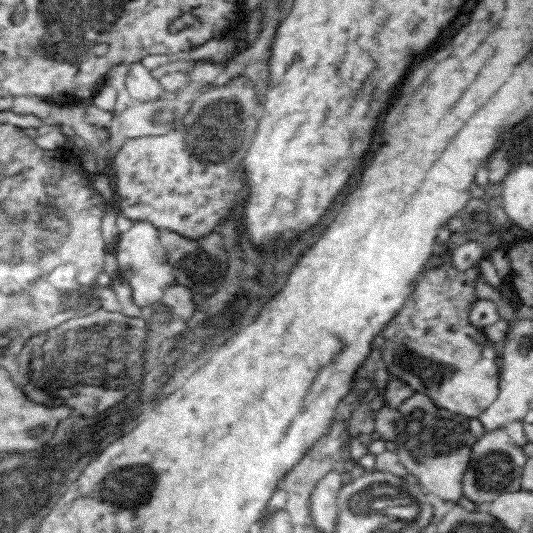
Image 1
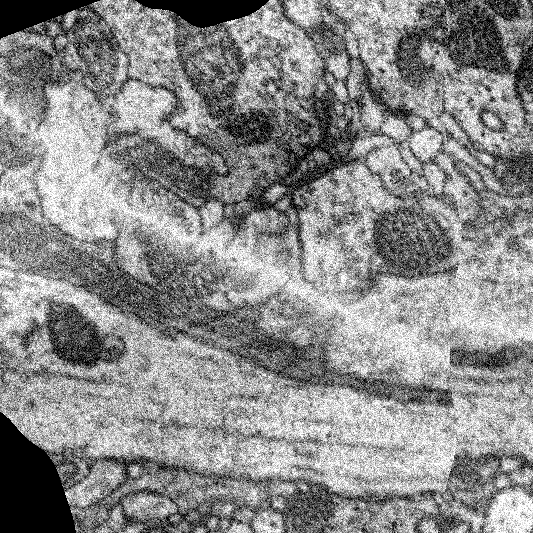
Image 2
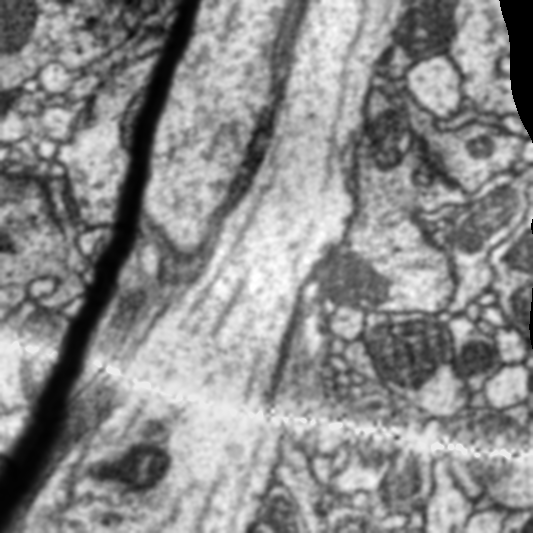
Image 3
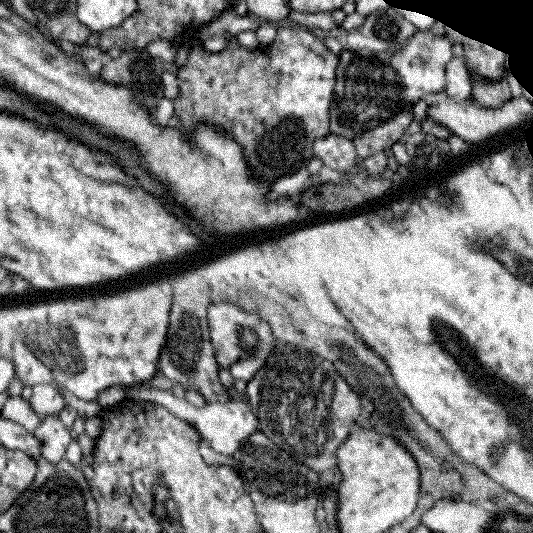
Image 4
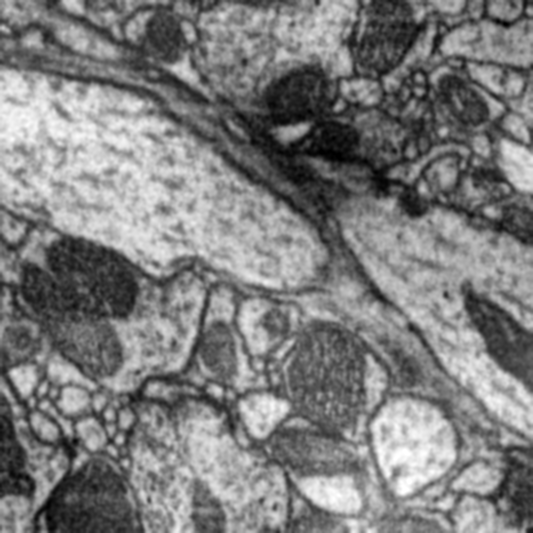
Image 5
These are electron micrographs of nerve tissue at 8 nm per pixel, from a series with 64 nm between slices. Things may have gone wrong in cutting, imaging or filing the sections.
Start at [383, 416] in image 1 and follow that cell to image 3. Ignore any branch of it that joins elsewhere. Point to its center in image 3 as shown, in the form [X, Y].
[357, 357]

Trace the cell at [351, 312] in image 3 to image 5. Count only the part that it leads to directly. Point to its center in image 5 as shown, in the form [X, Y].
[361, 92]

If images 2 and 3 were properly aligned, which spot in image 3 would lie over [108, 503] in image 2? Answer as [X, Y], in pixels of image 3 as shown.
[325, 478]

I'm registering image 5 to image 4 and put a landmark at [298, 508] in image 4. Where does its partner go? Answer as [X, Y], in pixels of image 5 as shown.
[334, 481]

